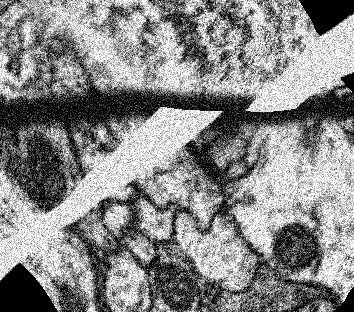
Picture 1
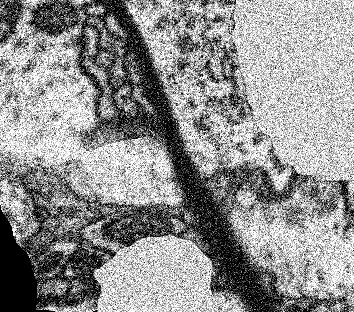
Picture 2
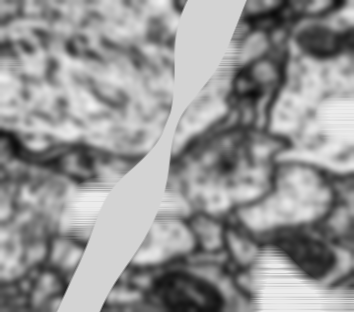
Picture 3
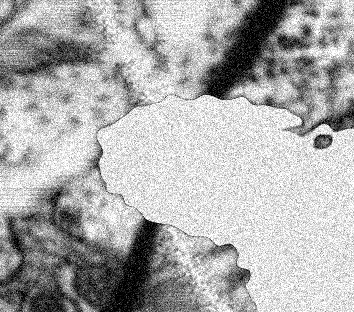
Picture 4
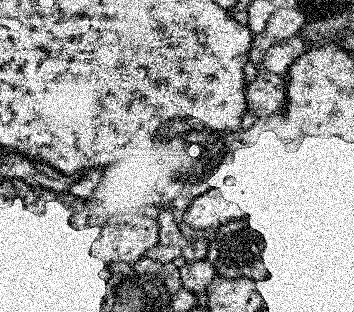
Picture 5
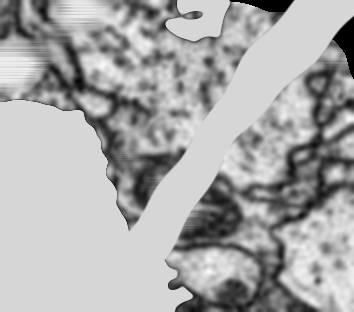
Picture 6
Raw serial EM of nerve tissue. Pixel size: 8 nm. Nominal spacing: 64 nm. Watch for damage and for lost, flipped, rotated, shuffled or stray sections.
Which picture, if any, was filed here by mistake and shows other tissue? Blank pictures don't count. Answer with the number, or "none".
none

